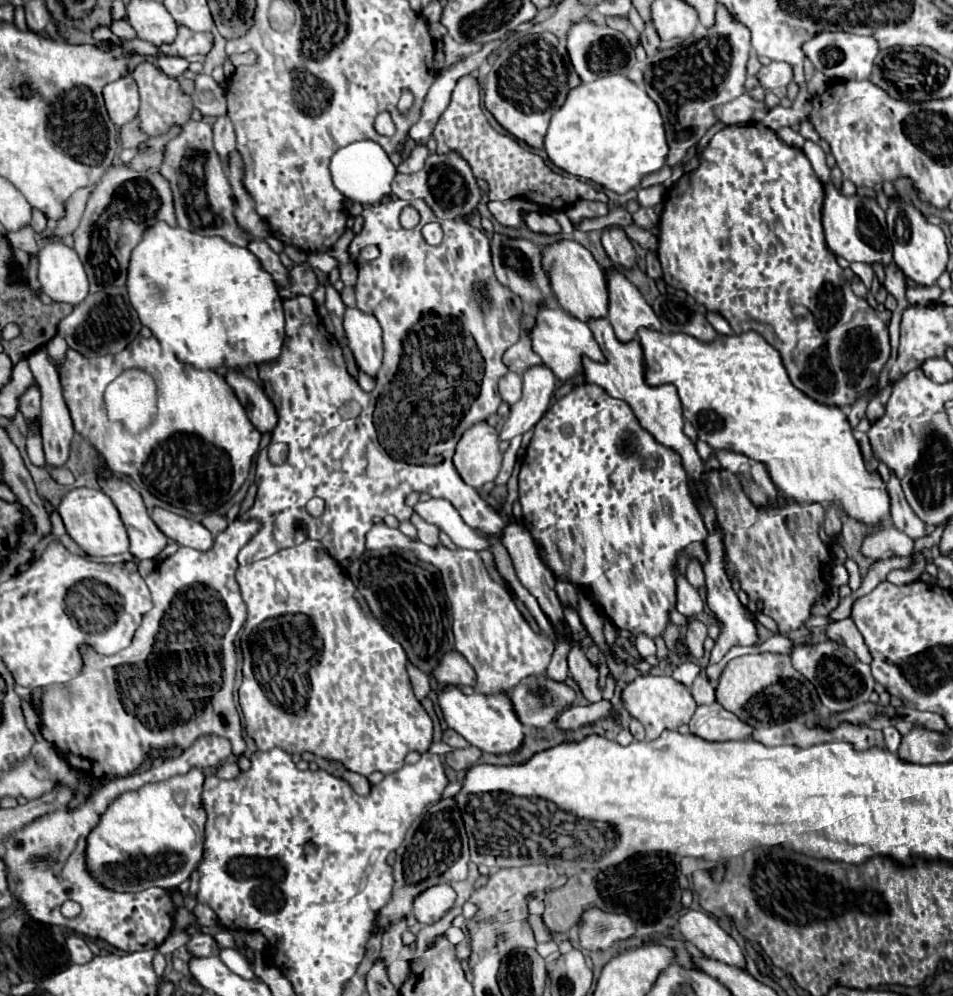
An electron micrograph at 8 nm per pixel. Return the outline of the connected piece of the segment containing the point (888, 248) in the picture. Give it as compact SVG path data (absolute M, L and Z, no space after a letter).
M828 182L824 190L826 190L826 198L822 208L822 226L828 246L848 262L888 266L892 262L892 244L886 236L884 210L876 204L876 200L858 194L844 196L834 188L832 182Z

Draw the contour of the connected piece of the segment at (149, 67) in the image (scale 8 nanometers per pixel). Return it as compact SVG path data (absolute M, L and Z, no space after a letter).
M148 60L138 64L130 76L136 80L138 92L140 92L140 110L138 110L136 120L144 134L148 134L152 138L164 136L172 126L182 126L190 120L190 114L194 110L192 96L182 92L180 82L176 78L170 78L168 74L164 74L158 66L154 66Z

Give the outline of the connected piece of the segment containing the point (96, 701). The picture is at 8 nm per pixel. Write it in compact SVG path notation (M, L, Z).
M234 520L214 538L214 546L206 552L180 546L174 556L162 560L146 578L154 608L144 616L132 644L112 656L100 656L88 646L82 646L82 674L68 684L44 688L44 714L40 714L42 736L60 748L74 770L84 774L92 772L96 778L126 776L136 772L136 768L142 764L142 754L148 750L160 750L168 746L188 748L202 734L224 736L232 742L232 752L236 756L244 754L246 744L232 692L236 676L234 638L246 622L246 604L240 596L234 574L238 568L236 556L240 548L254 536L254 532L258 532L258 528L260 524L254 520Z

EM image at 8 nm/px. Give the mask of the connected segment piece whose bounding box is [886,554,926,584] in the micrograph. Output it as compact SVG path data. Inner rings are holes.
M916 554L914 562L908 570L892 570L886 580L892 584L910 584L910 582L918 580L918 576L924 572L924 566L926 566L926 558L922 554Z

